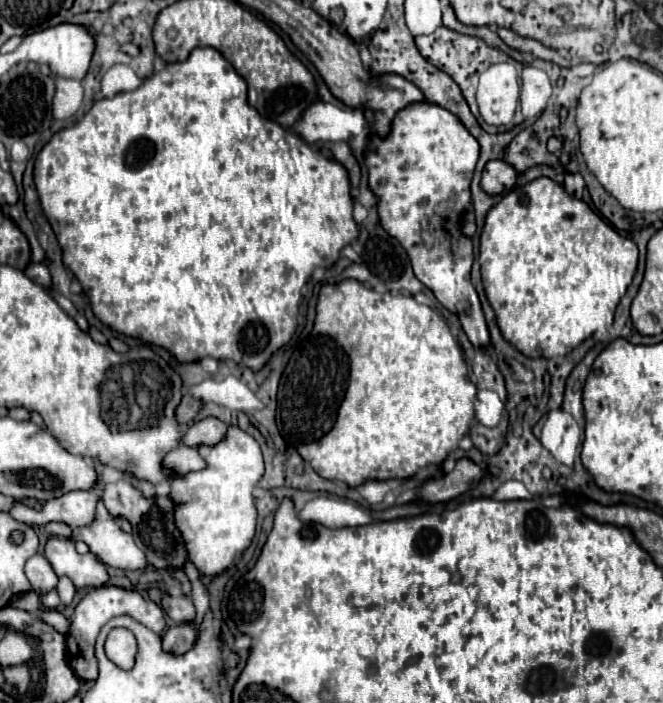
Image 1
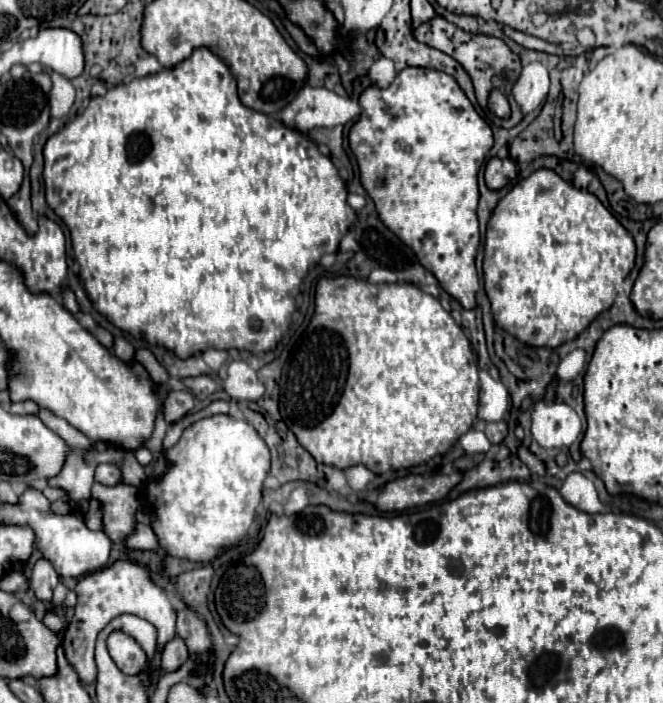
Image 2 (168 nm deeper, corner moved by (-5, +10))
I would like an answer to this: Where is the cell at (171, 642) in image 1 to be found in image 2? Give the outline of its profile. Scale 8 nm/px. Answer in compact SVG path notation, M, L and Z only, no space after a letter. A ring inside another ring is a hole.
M174 637L172 641L166 643L166 647L162 649L162 661L160 661L160 667L162 671L174 671L178 669L184 661L188 659L188 647L186 643L182 641L182 637Z

